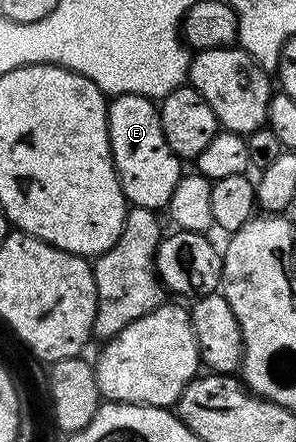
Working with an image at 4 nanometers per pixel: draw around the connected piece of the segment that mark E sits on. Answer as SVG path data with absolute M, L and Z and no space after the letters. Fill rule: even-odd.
M117 95L108 104L108 132L110 133L110 149L124 197L133 207L145 207L151 211L167 208L170 193L174 193L174 185L178 185L182 174L182 160L166 145L166 133L162 133L162 121L157 104L141 95Z

